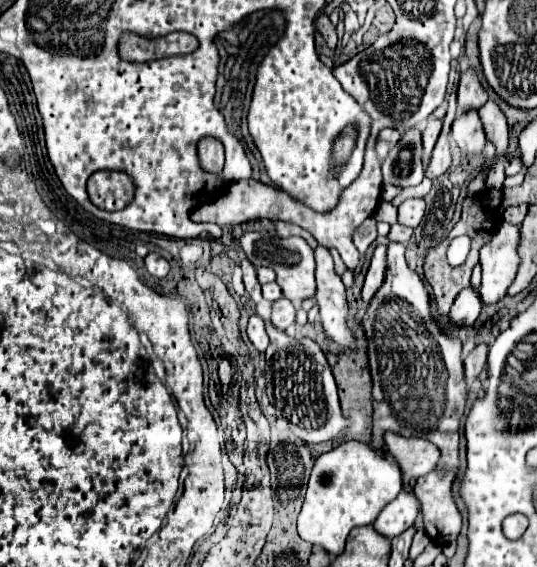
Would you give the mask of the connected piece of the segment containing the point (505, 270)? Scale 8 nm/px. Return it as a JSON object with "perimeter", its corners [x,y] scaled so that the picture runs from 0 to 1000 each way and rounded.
{"perimeter":[[[935,393],[920,411],[916,425],[894,443],[894,471],[898,471],[898,503],[894,527],[898,538],[920,538],[939,520],[957,485],[965,478],[965,400],[950,393]]]}

